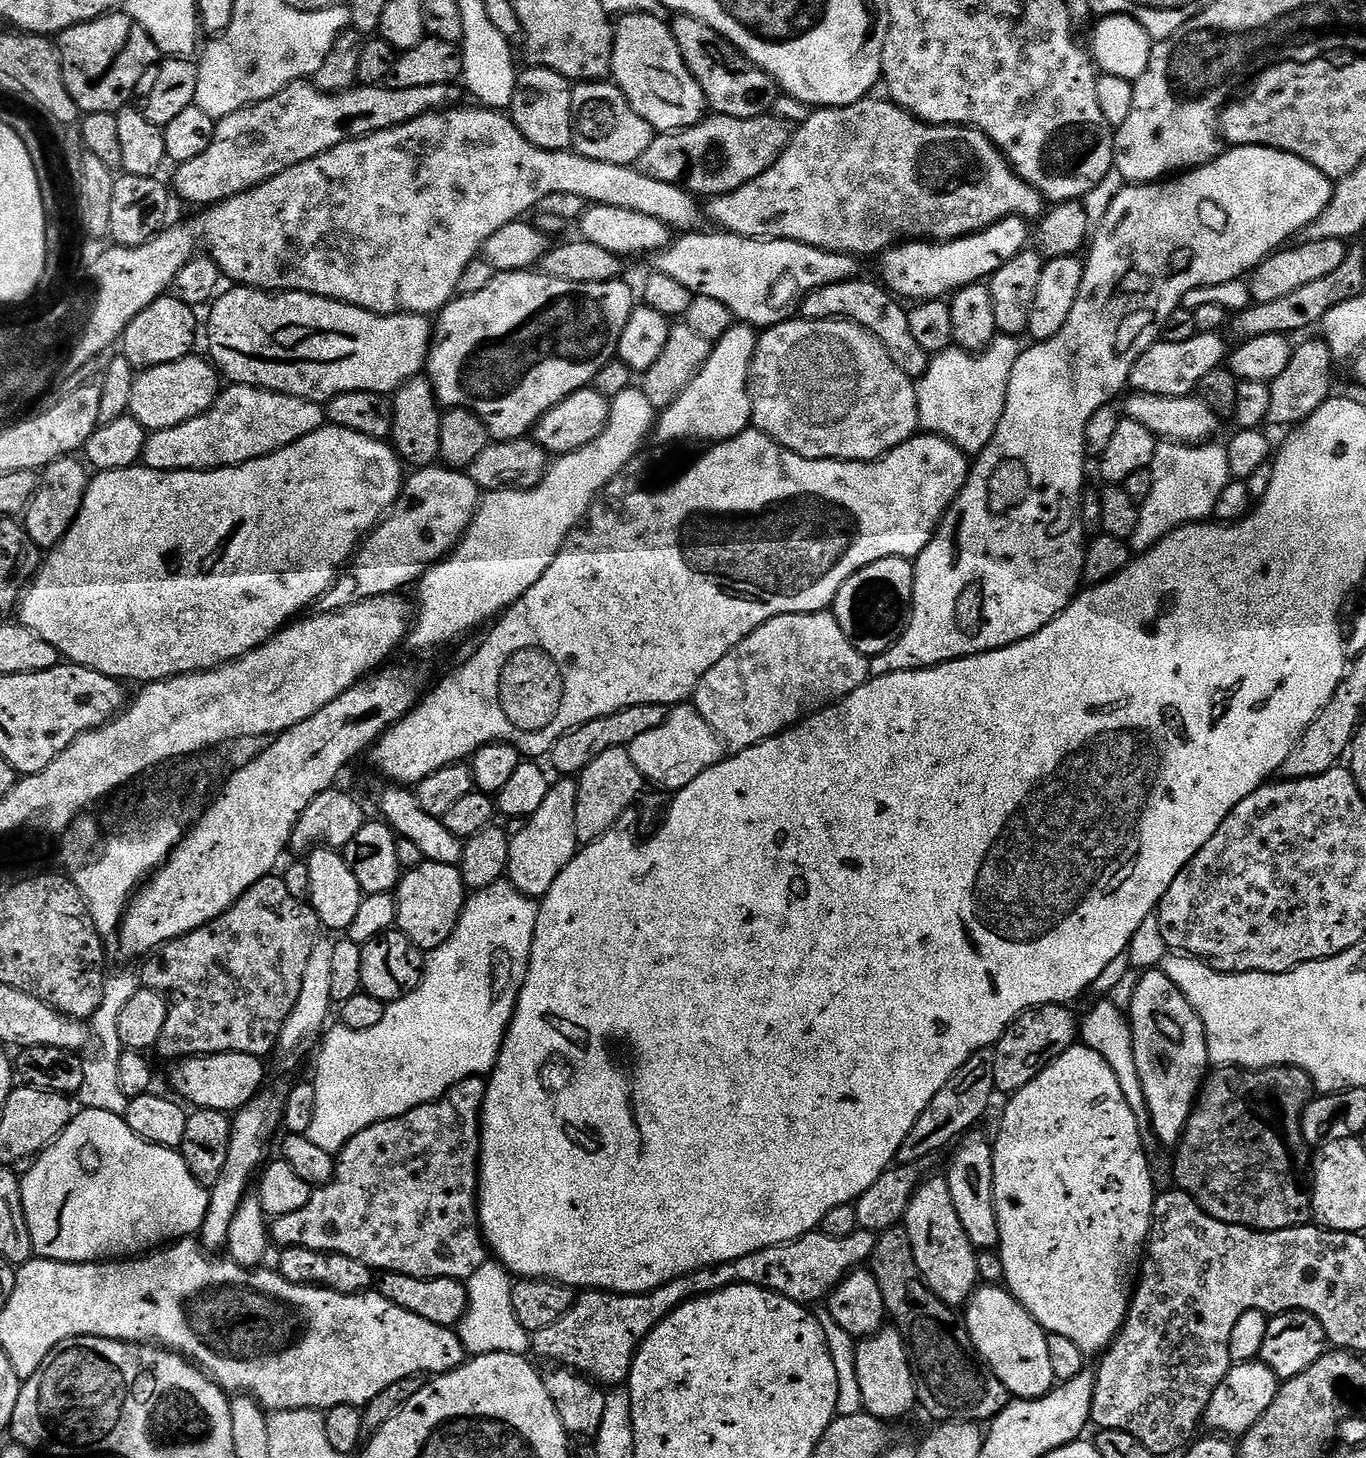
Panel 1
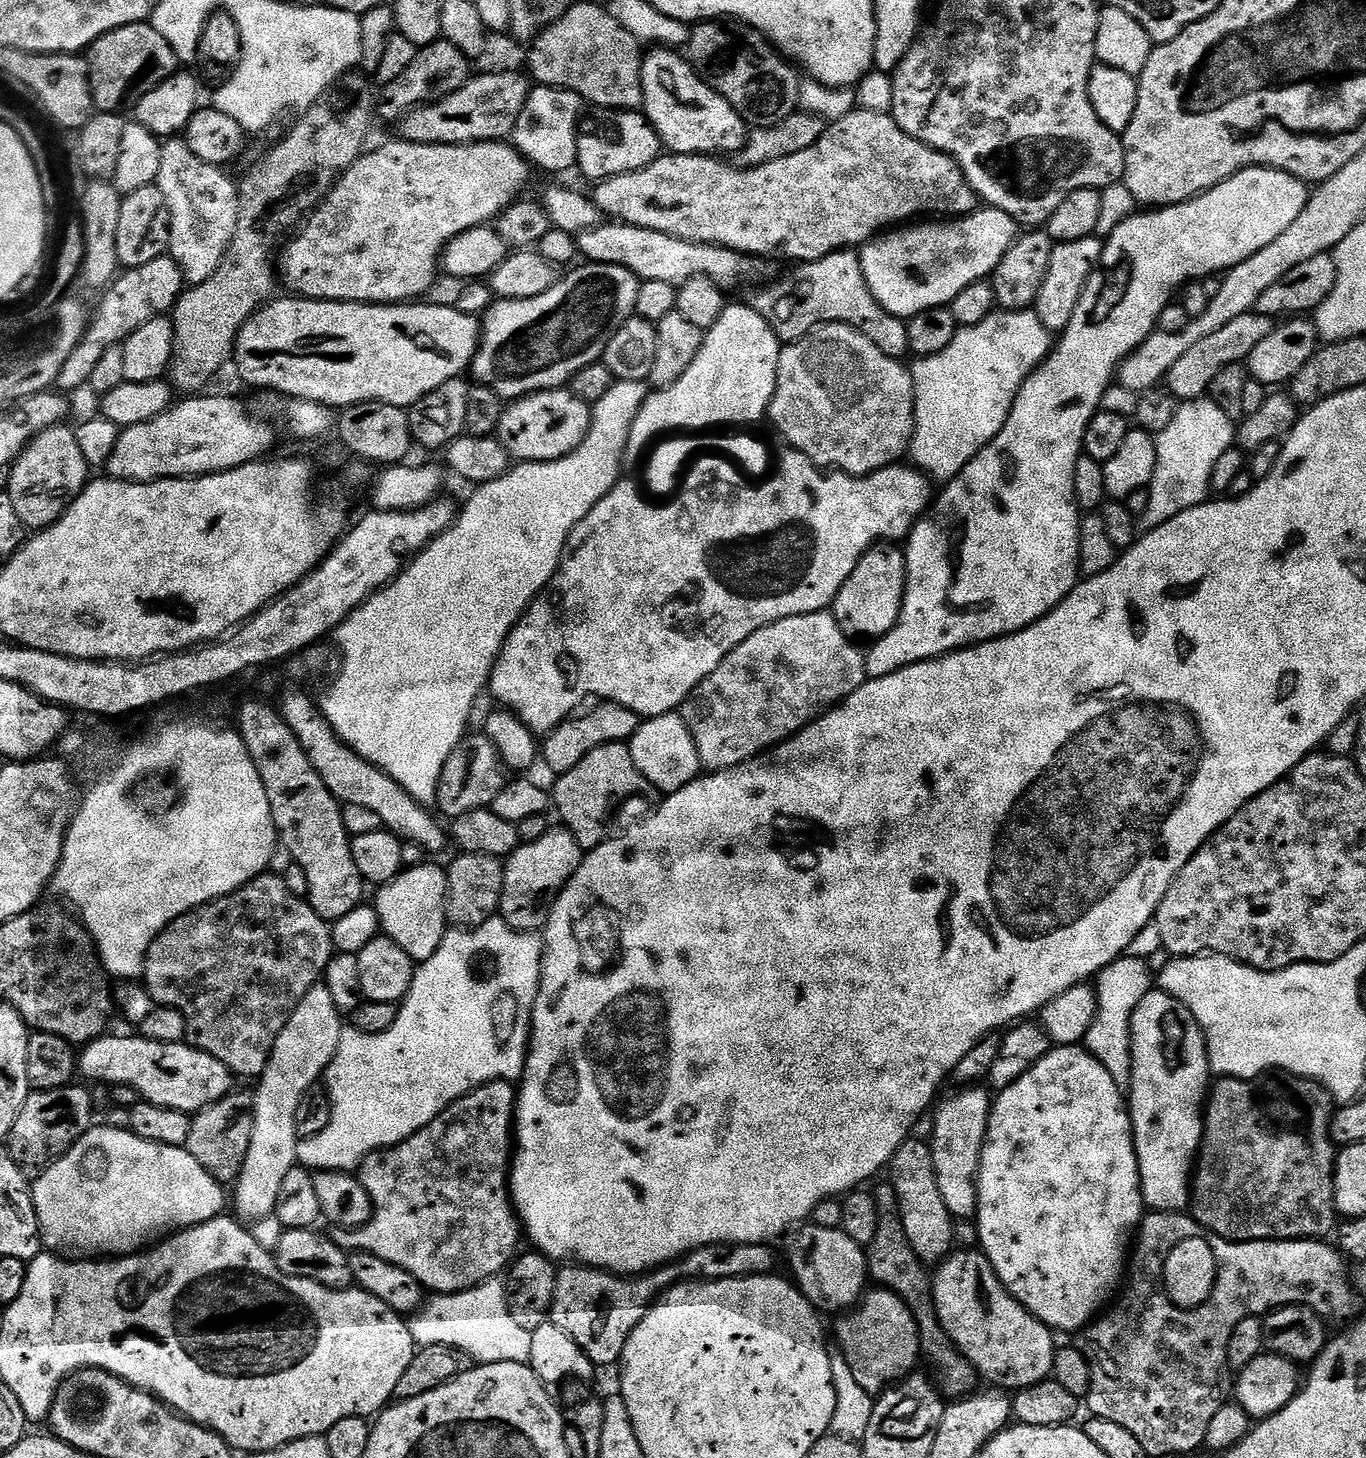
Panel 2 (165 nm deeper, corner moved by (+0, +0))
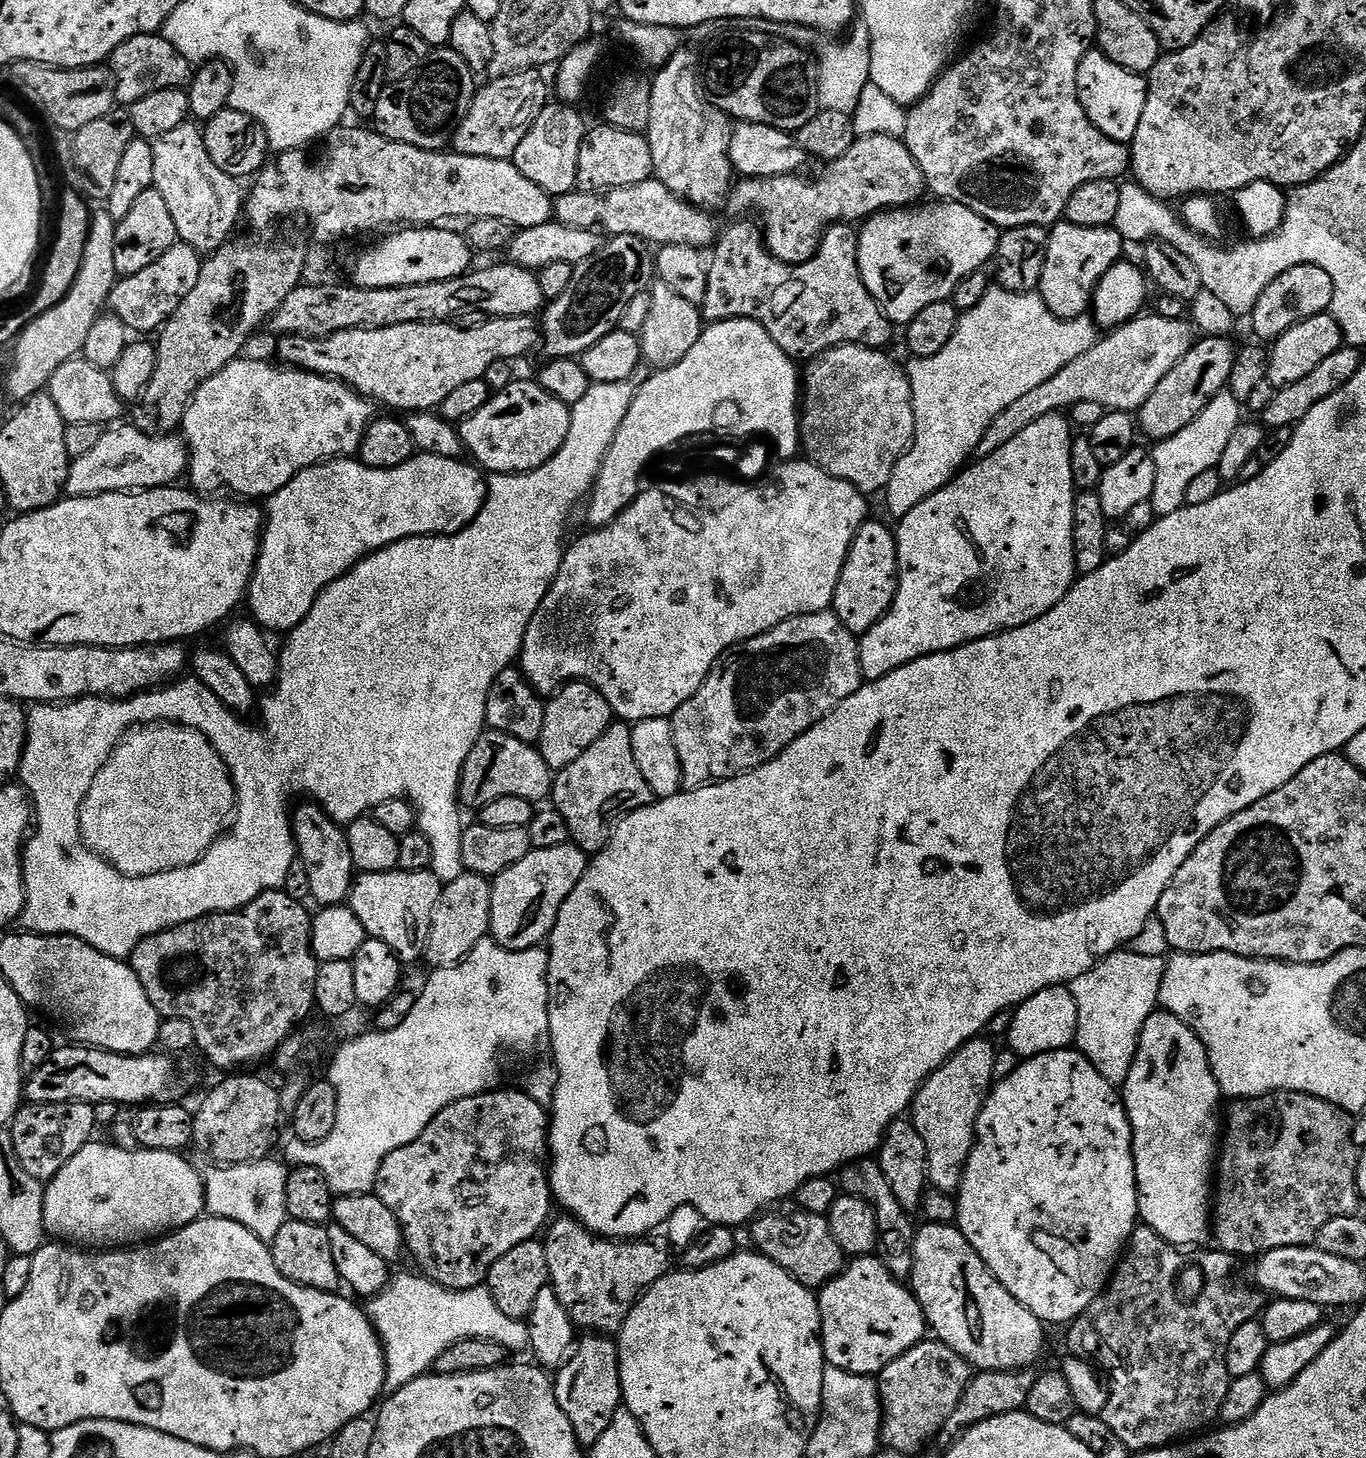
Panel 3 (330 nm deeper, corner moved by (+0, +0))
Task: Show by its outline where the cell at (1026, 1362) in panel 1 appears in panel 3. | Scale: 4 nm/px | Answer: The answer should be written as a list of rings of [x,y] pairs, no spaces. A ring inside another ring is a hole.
[[[925,1223],[912,1247],[910,1287],[924,1310],[935,1339],[982,1372],[1019,1372],[1031,1369],[1044,1352],[1046,1325],[1039,1320],[982,1262],[959,1228]]]

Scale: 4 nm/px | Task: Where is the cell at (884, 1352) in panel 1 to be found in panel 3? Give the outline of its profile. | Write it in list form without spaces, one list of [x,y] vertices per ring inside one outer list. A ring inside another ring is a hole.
[[[875,1255],[853,1259],[843,1272],[837,1274],[829,1284],[819,1289],[820,1337],[824,1343],[824,1358],[831,1367],[846,1370],[850,1374],[875,1377],[894,1358],[906,1354],[914,1345],[925,1339],[929,1331],[928,1319],[916,1301],[916,1293],[903,1279],[898,1278]]]

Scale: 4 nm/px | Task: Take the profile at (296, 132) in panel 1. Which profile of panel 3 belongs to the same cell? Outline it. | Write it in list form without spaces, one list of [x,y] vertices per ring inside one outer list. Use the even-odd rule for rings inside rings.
[[[521,70],[513,76],[497,76],[489,79],[489,84],[479,89],[470,106],[470,114],[456,128],[452,137],[451,147],[463,156],[477,156],[478,158],[494,158],[495,160],[511,160],[512,156],[522,146],[522,138],[530,134],[530,126],[538,122],[538,114],[550,103],[550,84],[543,80],[543,75],[532,70]]]

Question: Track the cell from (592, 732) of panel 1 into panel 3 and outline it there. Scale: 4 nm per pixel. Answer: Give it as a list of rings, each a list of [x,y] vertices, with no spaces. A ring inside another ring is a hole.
[[[585,680],[565,684],[546,704],[546,726],[542,726],[542,738],[538,742],[542,758],[546,758],[553,770],[570,766],[574,758],[582,758],[582,754],[586,754],[586,750],[606,734],[613,722],[610,702],[594,685],[587,684]]]

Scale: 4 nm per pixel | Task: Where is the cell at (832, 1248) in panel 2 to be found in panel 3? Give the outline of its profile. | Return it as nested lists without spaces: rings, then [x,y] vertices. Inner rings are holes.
[[[768,1210],[751,1221],[752,1240],[761,1256],[768,1256],[775,1264],[782,1266],[787,1270],[794,1279],[800,1284],[813,1290],[819,1290],[825,1284],[829,1284],[834,1277],[843,1272],[846,1267],[846,1257],[843,1250],[838,1246],[838,1242],[834,1238],[834,1234],[828,1225],[827,1216],[819,1216],[818,1214],[810,1214],[793,1210],[792,1213],[776,1212],[780,1210]]]

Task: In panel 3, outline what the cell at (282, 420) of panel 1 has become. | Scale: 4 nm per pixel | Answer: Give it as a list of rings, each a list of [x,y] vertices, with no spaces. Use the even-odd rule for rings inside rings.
[[[117,423],[115,426],[104,428],[102,438],[98,438],[93,448],[83,458],[71,461],[68,474],[66,492],[69,497],[74,496],[101,496],[107,492],[129,492],[133,490],[151,490],[154,488],[167,488],[175,485],[176,480],[188,471],[188,446],[179,435],[151,436],[136,428],[135,423]]]

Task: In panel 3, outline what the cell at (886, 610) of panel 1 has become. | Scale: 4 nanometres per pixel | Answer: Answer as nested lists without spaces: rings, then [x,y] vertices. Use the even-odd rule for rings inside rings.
[[[875,518],[865,520],[864,525],[856,532],[846,562],[842,566],[831,611],[835,612],[853,634],[869,632],[887,612],[891,612],[899,575],[895,531],[879,524]]]

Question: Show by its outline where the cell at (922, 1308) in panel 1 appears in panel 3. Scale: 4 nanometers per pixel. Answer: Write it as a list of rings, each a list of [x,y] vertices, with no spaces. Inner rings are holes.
[[[879,1159],[851,1160],[839,1173],[838,1184],[847,1195],[861,1196],[875,1210],[881,1234],[878,1245],[879,1259],[883,1260],[884,1265],[898,1278],[911,1277],[912,1247],[916,1245],[918,1228],[917,1225],[912,1225],[913,1217],[902,1206],[902,1202],[894,1198],[894,1190],[890,1190],[890,1182],[886,1182],[886,1174],[882,1174]]]

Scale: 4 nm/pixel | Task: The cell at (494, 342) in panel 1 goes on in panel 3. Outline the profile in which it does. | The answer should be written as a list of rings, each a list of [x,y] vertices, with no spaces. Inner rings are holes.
[[[613,236],[601,251],[573,267],[572,284],[566,294],[551,301],[542,312],[542,324],[546,329],[542,349],[548,360],[561,360],[567,356],[579,358],[594,346],[594,342],[619,329],[622,314],[626,314],[626,306],[630,306],[630,298],[653,283],[654,256],[648,251],[649,245],[636,236]]]

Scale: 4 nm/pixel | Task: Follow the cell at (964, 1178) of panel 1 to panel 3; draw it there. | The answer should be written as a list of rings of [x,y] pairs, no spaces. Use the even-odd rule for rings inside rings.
[[[985,1038],[967,1040],[967,1042],[939,1068],[936,1073],[920,1087],[912,1101],[910,1119],[926,1142],[926,1154],[928,1155],[928,1182],[932,1188],[943,1192],[959,1193],[960,1183],[964,1177],[964,1167],[968,1156],[976,1144],[976,1123],[980,1117],[980,1111],[988,1093],[994,1087],[994,1062],[998,1053],[997,1046],[991,1044]]]

